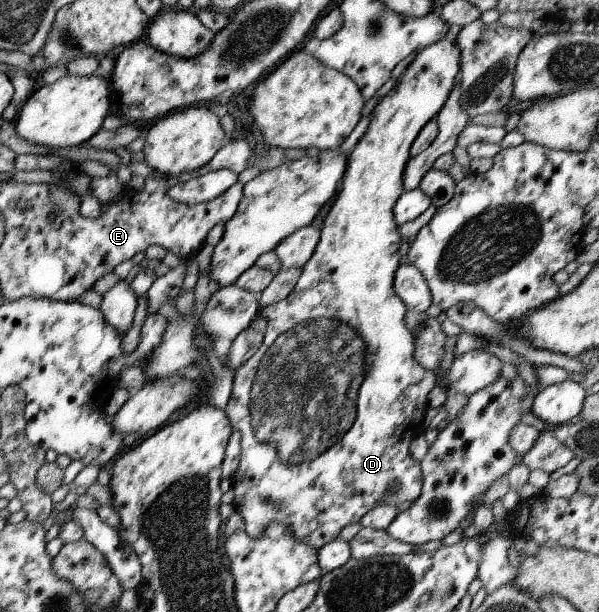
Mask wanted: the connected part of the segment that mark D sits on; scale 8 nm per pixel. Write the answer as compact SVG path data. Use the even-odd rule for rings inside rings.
M446 37L436 40L434 44L422 48L416 53L414 60L406 66L406 70L400 74L396 84L380 98L369 117L366 132L357 140L356 146L346 155L346 166L344 174L340 180L340 190L336 192L336 198L330 206L324 220L322 229L319 230L319 239L312 251L312 256L308 262L301 266L298 280L286 298L282 298L274 304L268 304L262 308L260 316L266 320L266 330L258 350L233 372L232 388L226 406L223 408L224 414L230 423L231 428L238 430L240 434L240 454L237 464L237 471L231 476L231 488L234 493L232 500L233 508L243 520L246 534L252 538L262 536L264 528L270 522L286 522L292 536L310 546L318 549L327 542L334 540L346 524L359 522L360 517L372 510L374 506L381 504L398 505L402 502L412 502L420 494L420 467L419 462L410 457L410 440L416 436L424 434L425 428L422 427L422 418L426 404L426 394L436 384L436 376L429 370L424 370L414 360L414 336L408 332L404 326L404 314L407 313L405 304L394 294L393 278L396 268L400 265L399 234L396 231L396 224L393 218L392 207L398 196L403 193L402 172L405 171L406 161L409 159L409 148L418 131L428 122L435 118L440 112L446 98L450 96L450 90L454 88L459 74L459 48L454 40Z

